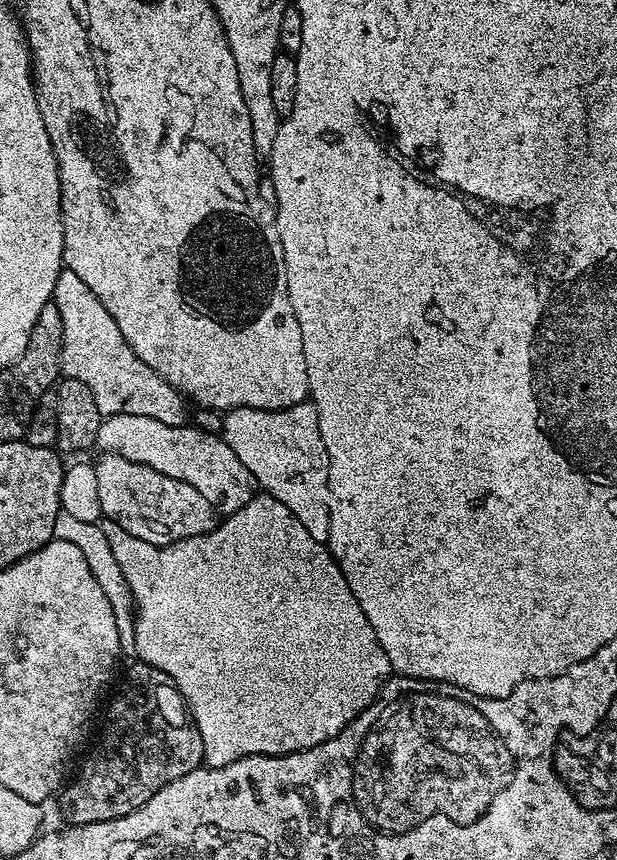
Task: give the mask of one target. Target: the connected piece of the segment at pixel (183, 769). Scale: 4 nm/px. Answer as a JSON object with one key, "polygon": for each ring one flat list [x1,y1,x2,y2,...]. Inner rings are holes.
{"polygon":[[133,662,128,668,128,681,124,689,112,700,112,709,108,712,108,725,96,744,96,752,88,756,88,765,80,772,80,777,71,784,65,783,58,793,60,808,72,824,93,824,106,822,114,818,129,816,138,810,162,786,190,774,204,764,202,734,193,724,184,695,169,681,165,672,157,672,146,663]]}

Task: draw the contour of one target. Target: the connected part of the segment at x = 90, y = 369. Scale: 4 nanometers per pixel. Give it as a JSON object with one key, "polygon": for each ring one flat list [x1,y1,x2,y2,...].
{"polygon":[[61,269,58,282,52,291,52,303,58,306,62,317,61,375,69,380,85,383,101,413,132,413,176,427,185,423,186,402,183,395,134,354,106,306,99,302,98,296,78,274]]}

